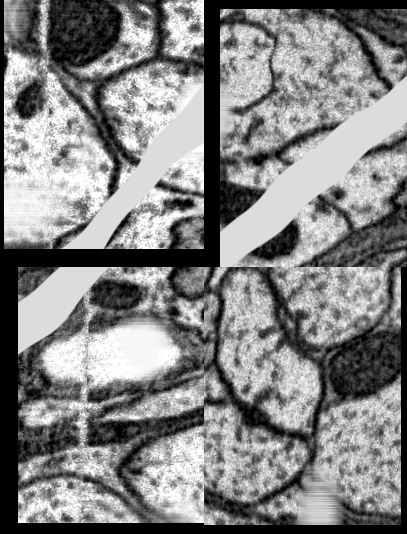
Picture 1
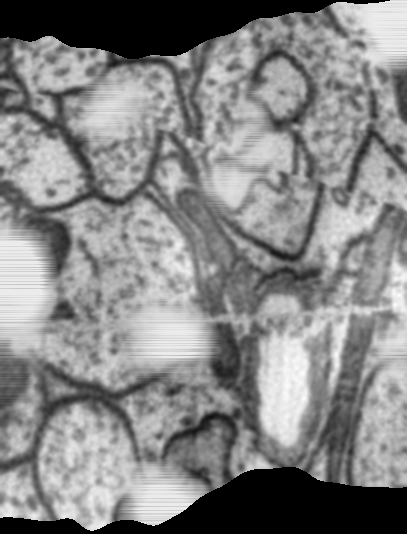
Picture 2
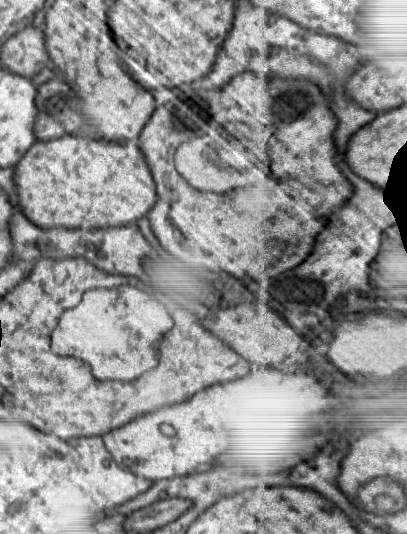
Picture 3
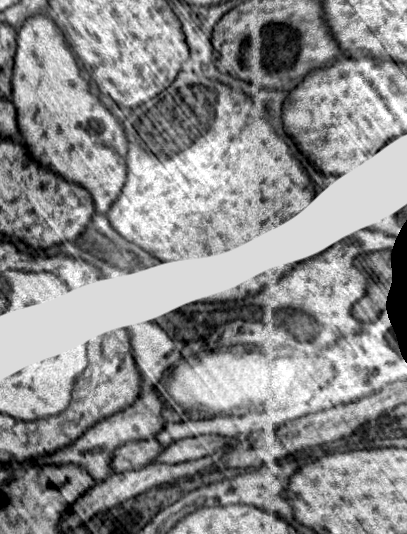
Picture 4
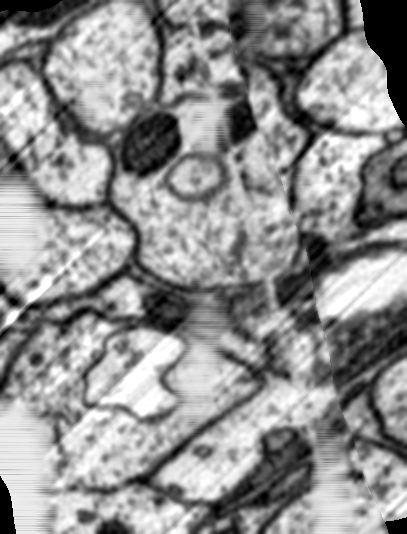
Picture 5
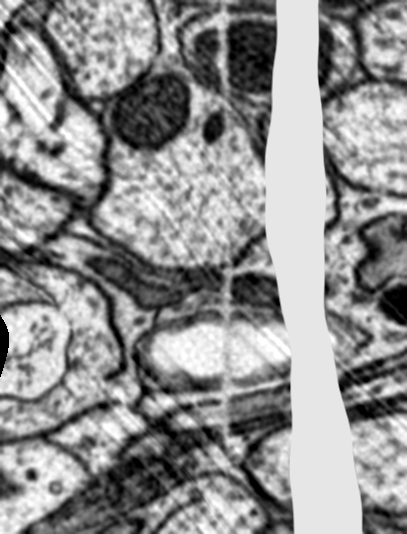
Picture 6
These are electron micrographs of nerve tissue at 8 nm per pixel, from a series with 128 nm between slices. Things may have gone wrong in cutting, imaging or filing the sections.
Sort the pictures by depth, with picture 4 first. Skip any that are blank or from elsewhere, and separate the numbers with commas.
4, 6, 1, 2, 5, 3

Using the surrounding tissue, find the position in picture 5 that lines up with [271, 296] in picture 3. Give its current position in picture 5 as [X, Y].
[281, 296]

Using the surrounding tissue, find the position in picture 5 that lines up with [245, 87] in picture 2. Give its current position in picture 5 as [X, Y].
[45, 375]

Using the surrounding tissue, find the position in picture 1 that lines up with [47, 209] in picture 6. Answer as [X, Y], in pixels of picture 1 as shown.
[279, 466]

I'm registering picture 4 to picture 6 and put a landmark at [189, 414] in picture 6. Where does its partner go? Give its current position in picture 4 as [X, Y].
[230, 444]

